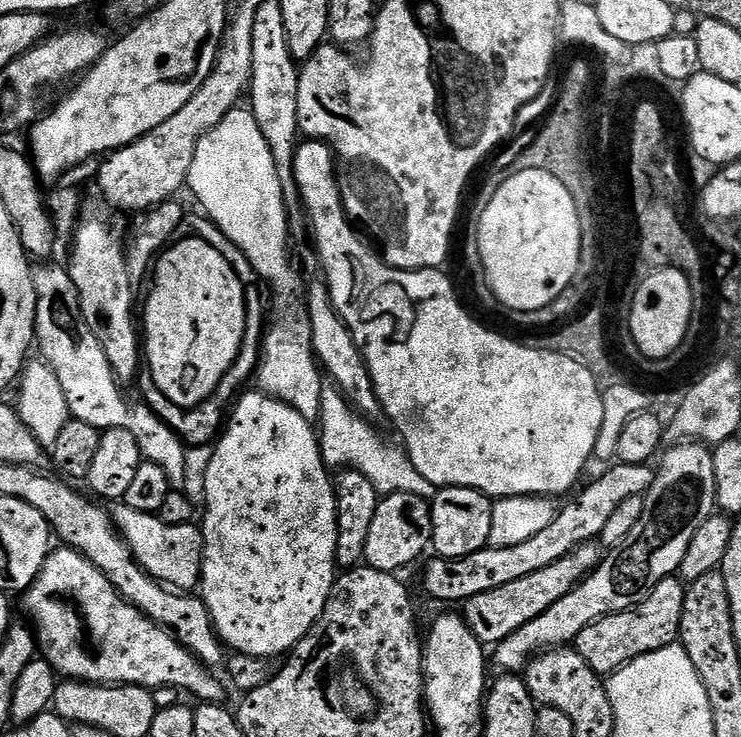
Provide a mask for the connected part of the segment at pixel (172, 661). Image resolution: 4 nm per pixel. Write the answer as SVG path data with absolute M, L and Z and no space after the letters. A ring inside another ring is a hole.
M67 546L57 547L55 550L49 552L46 562L38 574L38 578L28 587L28 591L23 593L22 600L24 600L24 608L28 611L29 618L32 619L30 624L34 629L39 651L42 653L43 659L48 660L57 677L63 678L65 681L84 681L87 684L99 685L132 685L134 687L149 688L151 690L158 688L175 688L177 690L183 690L185 693L188 691L190 695L197 696L197 701L205 704L225 703L224 688L208 673L211 672L209 665L203 664L197 656L192 655L188 649L182 647L182 645L176 641L176 637L173 636L167 628L161 628L160 625L153 622L149 616L139 612L133 604L128 603L128 601L117 592L116 587L80 552L76 552Z

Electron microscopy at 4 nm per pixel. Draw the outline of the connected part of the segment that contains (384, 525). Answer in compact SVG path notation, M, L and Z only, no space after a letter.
M390 494L383 497L374 510L374 522L370 522L370 534L366 537L363 563L374 570L393 574L399 568L412 564L432 542L432 509L429 501L418 494Z

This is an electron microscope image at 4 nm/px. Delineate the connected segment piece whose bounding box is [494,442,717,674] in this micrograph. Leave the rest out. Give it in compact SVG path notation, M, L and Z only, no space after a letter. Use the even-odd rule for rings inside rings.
M680 442L668 453L663 453L664 461L660 468L655 469L656 477L650 486L650 490L644 496L644 509L642 518L638 518L638 526L630 530L630 534L616 547L609 551L600 561L599 568L591 576L585 576L574 591L566 594L566 598L558 598L550 610L546 610L534 622L526 622L510 638L506 638L502 643L495 645L496 664L504 674L520 674L528 667L530 658L539 657L555 649L571 645L586 626L590 626L596 620L602 619L615 612L625 612L628 608L638 606L668 576L676 576L680 570L682 558L686 558L686 549L690 547L690 538L710 518L716 511L716 483L714 482L714 458L713 449L702 443Z

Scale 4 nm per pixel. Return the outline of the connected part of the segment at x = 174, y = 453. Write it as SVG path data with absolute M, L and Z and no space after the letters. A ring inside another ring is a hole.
M40 262L32 269L34 294L36 295L36 339L35 347L40 347L39 355L44 363L51 366L54 374L58 374L58 382L62 385L62 394L66 394L66 402L71 419L90 422L90 426L98 429L125 428L138 438L141 457L147 463L162 466L166 470L168 481L180 486L188 476L188 456L186 445L177 436L167 422L161 420L147 404L137 402L131 404L124 397L121 381L116 379L114 370L106 358L106 350L98 342L98 338L90 330L84 311L80 305L78 286L74 286L72 275L67 267Z

